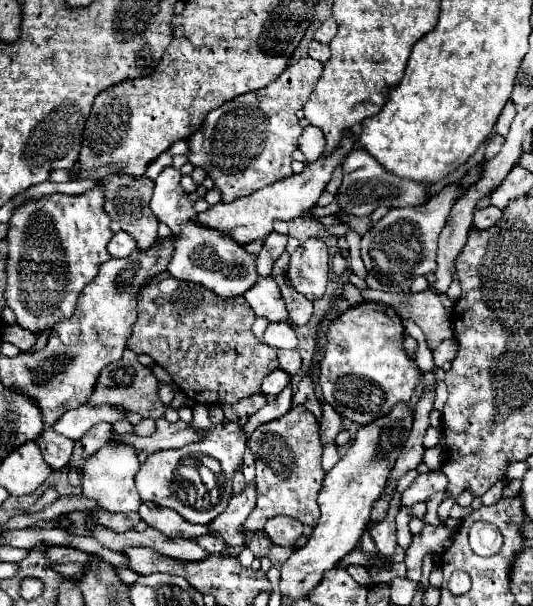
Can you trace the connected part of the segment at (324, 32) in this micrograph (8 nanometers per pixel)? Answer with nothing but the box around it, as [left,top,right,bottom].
[315,17,337,43]

